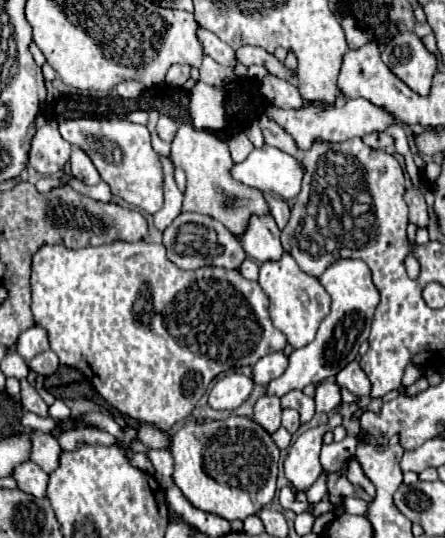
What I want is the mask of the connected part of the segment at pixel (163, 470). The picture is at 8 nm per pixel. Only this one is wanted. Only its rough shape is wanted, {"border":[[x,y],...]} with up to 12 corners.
{"border":[[138,440],[136,452],[146,452],[154,478],[162,488],[174,484],[174,464],[168,450],[146,450]]}

